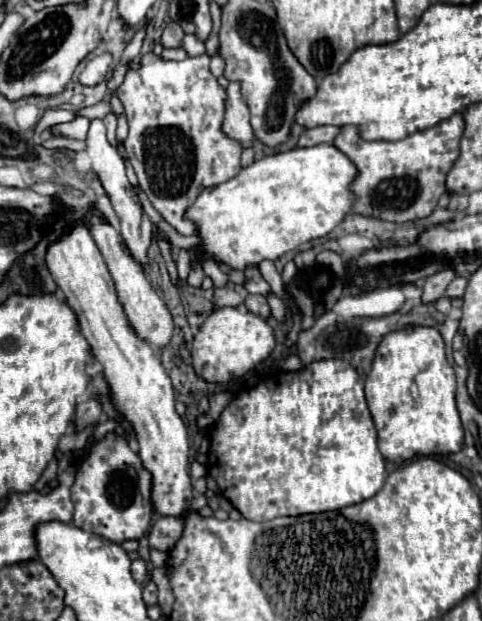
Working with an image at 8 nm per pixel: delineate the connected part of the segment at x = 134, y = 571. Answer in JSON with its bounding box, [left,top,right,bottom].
[131,558,147,584]

